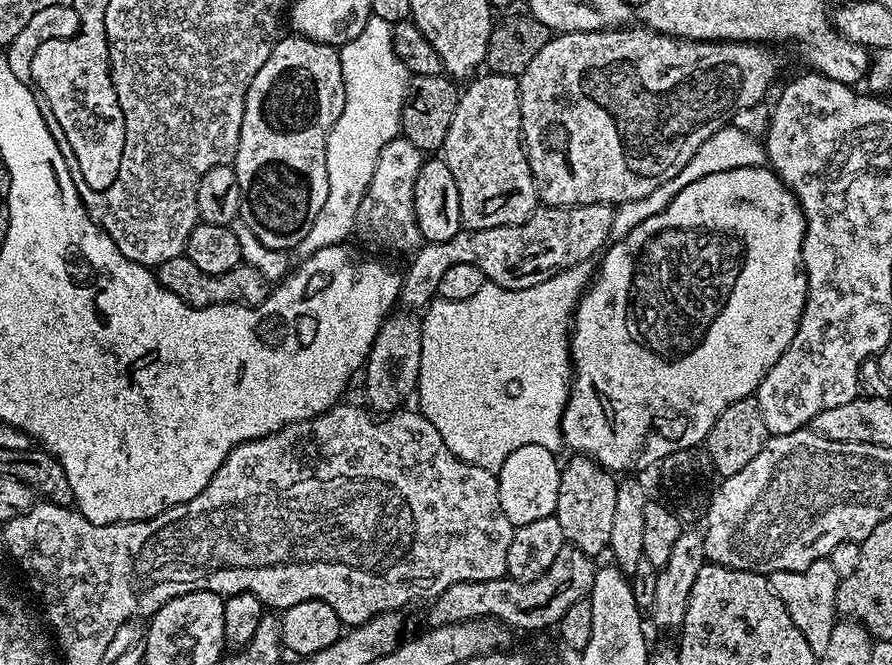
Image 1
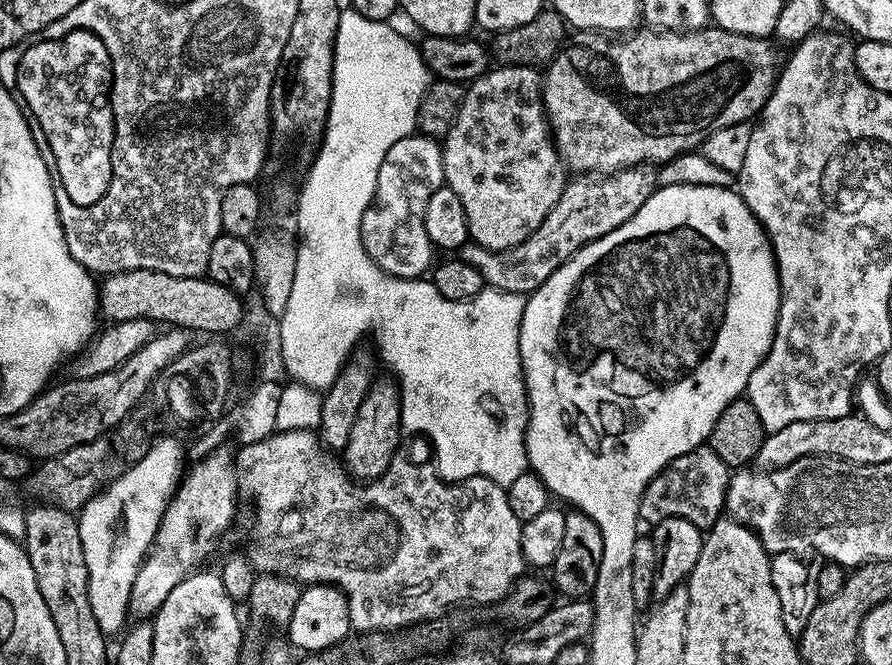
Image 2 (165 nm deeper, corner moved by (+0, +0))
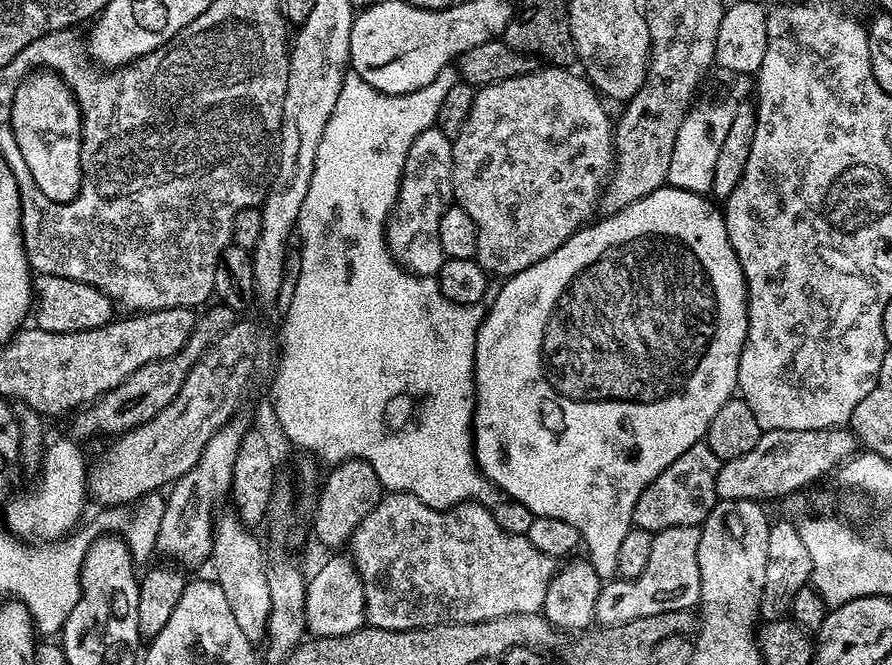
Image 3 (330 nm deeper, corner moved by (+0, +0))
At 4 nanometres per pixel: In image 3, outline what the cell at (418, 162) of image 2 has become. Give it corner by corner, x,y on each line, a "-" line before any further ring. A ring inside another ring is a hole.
433,126
414,138
406,154
400,189
386,225
392,259
413,276
435,277
444,265
446,257
438,238
438,222
442,222
442,214
453,200
452,140

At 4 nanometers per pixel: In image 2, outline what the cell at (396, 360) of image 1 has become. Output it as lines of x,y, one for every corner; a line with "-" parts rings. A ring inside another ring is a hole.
377,379
368,387
362,406
358,406
358,418
350,426
350,438
342,449
342,463
349,476
360,482
378,480
380,475
397,459
396,447
400,444
400,386
395,379

